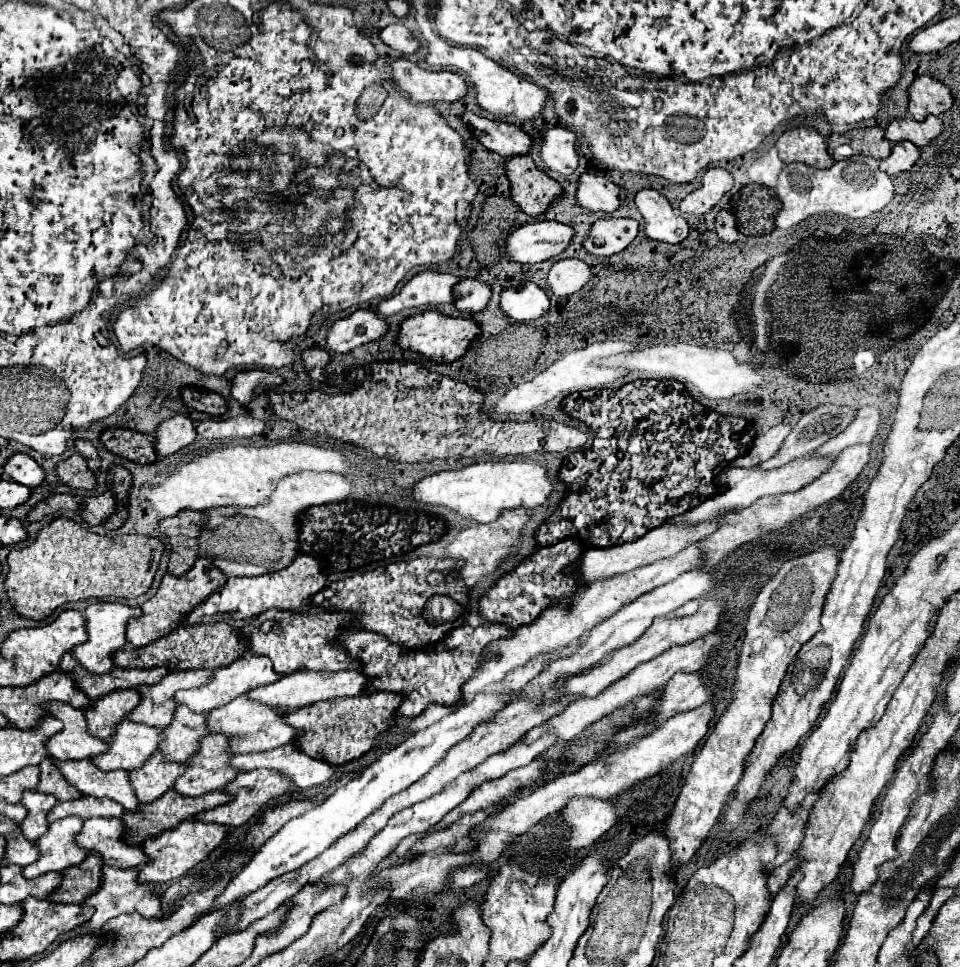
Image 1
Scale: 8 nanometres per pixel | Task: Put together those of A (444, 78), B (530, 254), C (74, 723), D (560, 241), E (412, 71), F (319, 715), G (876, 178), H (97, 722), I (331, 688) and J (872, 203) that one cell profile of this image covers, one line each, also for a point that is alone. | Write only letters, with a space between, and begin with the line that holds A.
A E
B D
C
F
G J
H
I

